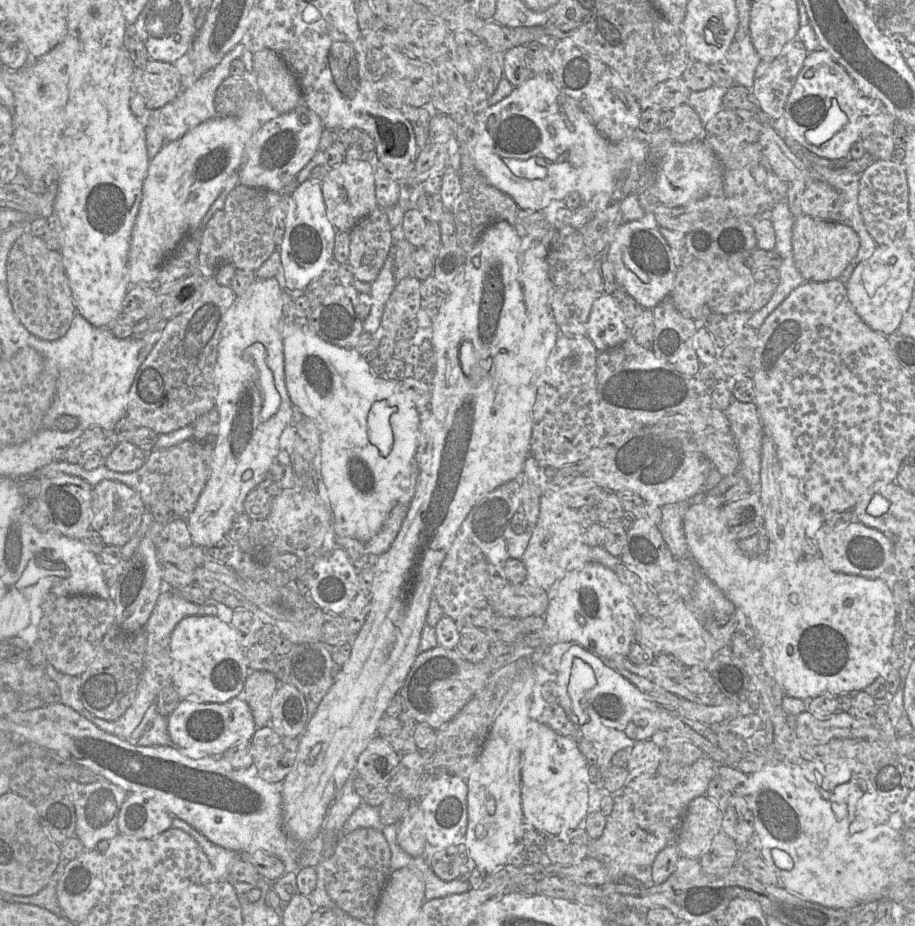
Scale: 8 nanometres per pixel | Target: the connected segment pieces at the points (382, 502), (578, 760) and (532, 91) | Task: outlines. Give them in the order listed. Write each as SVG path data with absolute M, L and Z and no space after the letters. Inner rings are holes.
M285 321L282 337L289 397L320 431L321 475L329 497L332 533L335 537L352 537L365 543L381 530L403 492L404 479L419 446L419 413L401 381L374 376L369 363L354 348L331 344L308 325Z
M531 720L520 770L524 820L550 838L576 829L587 815L587 767L576 740L555 732L538 720Z
M550 67L549 75L531 76L522 86L515 86L504 100L479 115L478 127L472 138L472 156L486 180L525 212L562 205L570 195L589 195L596 190L613 191L613 202L617 202L620 209L626 193L634 193L634 174L642 165L640 143L605 140L551 79Z

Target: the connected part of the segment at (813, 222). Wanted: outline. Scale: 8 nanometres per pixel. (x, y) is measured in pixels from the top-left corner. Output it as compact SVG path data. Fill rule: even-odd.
M823 215L796 216L796 268L806 282L825 282L837 279L854 262L861 249L858 231L844 221Z

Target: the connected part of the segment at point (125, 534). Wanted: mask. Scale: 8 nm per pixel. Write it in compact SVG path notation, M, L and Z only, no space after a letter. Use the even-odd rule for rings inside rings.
M102 480L93 487L93 518L91 528L99 533L106 545L115 545L122 547L138 531L146 506L140 495L133 488L115 480Z

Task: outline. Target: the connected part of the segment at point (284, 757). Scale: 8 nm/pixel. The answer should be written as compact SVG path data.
M266 725L256 728L250 743L257 775L270 783L282 782L295 761L299 738L283 736Z

